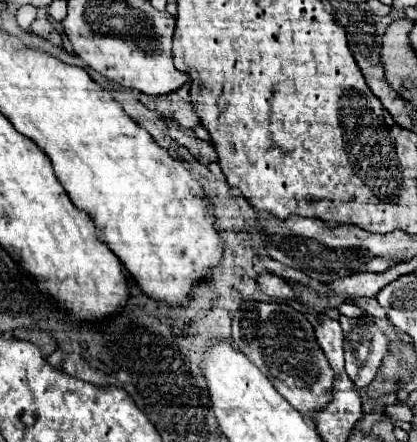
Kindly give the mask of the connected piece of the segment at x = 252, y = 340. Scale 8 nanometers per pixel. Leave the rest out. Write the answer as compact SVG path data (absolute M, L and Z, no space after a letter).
M244 302L234 312L232 340L236 348L260 368L274 388L296 408L304 418L314 420L316 412L332 402L334 370L330 368L316 336L314 326L304 314L288 304Z

